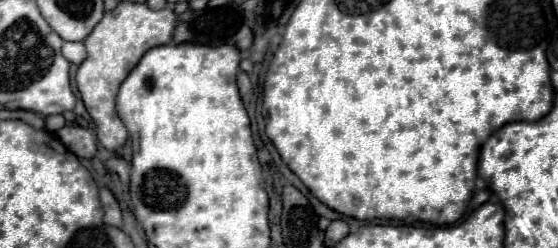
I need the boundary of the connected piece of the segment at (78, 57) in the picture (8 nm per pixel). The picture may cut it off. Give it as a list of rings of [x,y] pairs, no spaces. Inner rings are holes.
[[[65,42],[63,44],[63,56],[73,64],[81,64],[87,56],[83,42]]]

